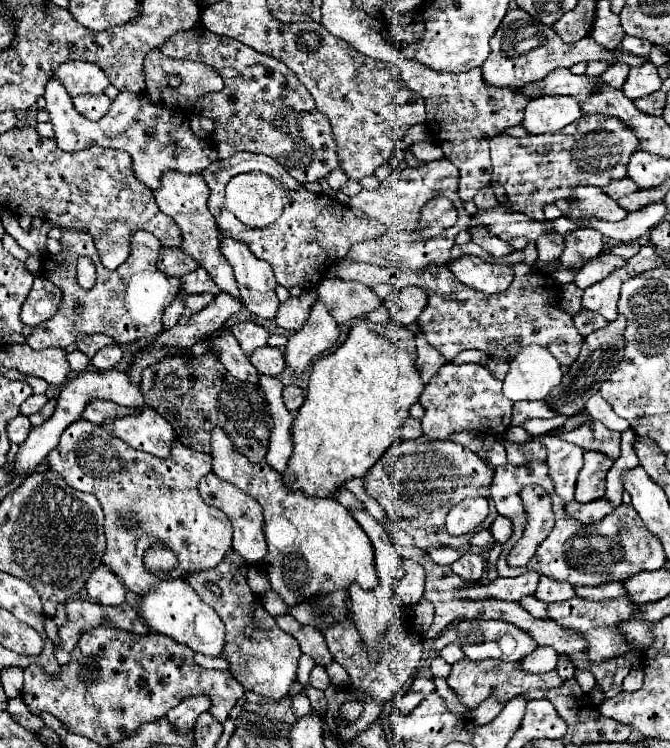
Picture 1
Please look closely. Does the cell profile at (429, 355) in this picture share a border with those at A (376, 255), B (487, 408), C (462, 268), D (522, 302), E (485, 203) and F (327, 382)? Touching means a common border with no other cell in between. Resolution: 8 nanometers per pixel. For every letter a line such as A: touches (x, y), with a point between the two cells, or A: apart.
A: apart
B: touches (436, 373)
C: apart
D: touches (428, 343)
E: apart
F: touches (415, 352)

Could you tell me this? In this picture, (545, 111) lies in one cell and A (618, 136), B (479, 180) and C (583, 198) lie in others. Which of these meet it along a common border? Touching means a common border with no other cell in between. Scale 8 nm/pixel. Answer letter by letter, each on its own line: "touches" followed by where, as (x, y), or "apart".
A: touches (555, 131)
B: touches (523, 111)
C: apart

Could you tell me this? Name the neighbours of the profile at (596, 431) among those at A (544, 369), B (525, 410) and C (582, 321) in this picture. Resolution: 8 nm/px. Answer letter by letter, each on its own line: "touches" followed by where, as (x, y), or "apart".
A: apart
B: apart
C: apart

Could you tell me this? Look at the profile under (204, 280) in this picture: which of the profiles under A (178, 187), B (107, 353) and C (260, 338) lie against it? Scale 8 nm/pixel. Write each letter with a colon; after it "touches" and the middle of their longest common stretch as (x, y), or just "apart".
A: touches (211, 277)
B: apart
C: apart

